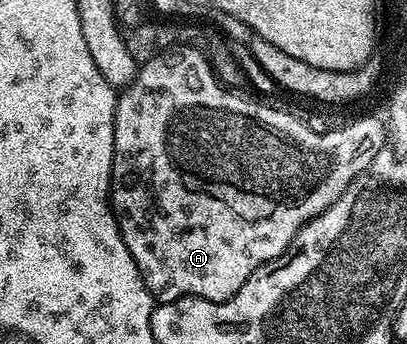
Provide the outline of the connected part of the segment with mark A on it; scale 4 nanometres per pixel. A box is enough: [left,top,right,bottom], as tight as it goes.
[110,46,388,304]

